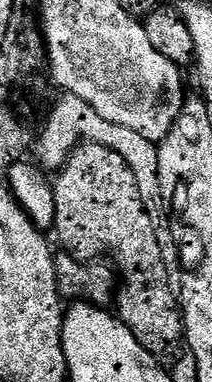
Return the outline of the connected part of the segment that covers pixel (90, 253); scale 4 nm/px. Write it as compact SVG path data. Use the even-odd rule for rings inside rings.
M84 140L68 156L62 170L54 175L53 185L53 230L59 233L59 242L63 245L60 247L79 262L102 259L103 250L111 250L115 257L118 282L113 302L119 305L119 321L127 325L129 332L133 332L151 354L158 355L159 346L182 343L185 338L183 316L177 305L176 291L175 294L171 291L172 275L161 256L155 225L141 200L129 164L125 164L117 152Z

